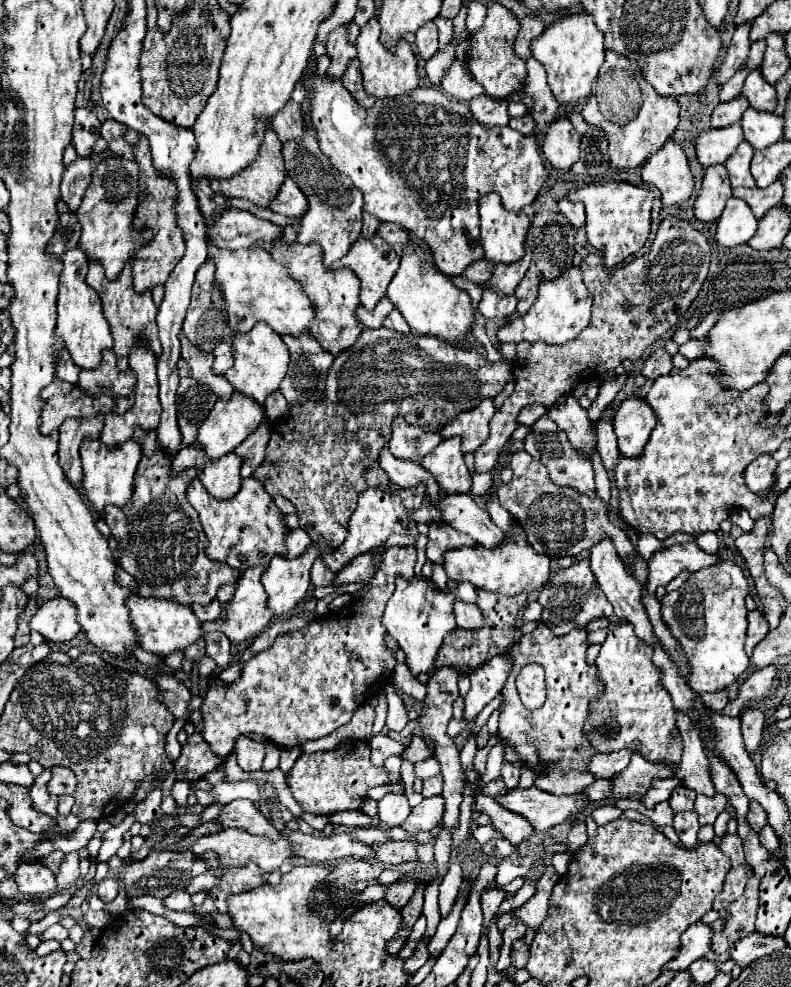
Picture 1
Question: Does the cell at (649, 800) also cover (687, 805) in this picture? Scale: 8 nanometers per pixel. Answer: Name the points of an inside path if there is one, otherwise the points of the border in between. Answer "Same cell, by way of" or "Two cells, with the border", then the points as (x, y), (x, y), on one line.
Two cells, with the border (668, 801), (671, 798), (673, 791), (677, 787), (684, 785)

